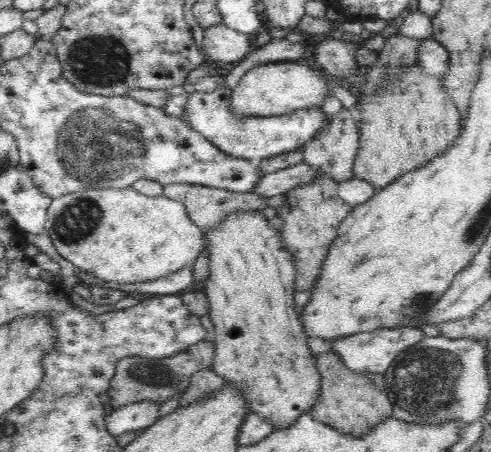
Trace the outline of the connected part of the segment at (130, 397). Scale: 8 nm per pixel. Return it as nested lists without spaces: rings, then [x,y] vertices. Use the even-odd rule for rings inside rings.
[[[206,339],[191,344],[190,347],[178,352],[170,358],[144,358],[143,356],[127,356],[116,363],[115,374],[110,382],[107,393],[110,395],[109,404],[114,408],[120,408],[126,404],[151,400],[162,405],[166,400],[174,396],[183,395],[190,380],[196,372],[211,368],[215,355],[215,343]]]

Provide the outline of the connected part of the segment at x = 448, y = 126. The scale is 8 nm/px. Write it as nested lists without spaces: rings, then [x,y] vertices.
[[[414,64],[406,68],[407,72],[400,77],[388,77],[372,96],[364,96],[357,104],[360,142],[357,157],[353,166],[353,178],[365,180],[377,190],[386,188],[396,182],[400,176],[422,168],[434,160],[440,153],[446,152],[459,140],[461,118],[454,101],[443,88],[442,80],[428,75],[422,66]]]

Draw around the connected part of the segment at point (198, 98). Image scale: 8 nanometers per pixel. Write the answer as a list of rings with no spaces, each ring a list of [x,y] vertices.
[[[221,84],[213,92],[194,91],[189,94],[182,119],[228,156],[253,162],[303,149],[304,144],[322,133],[331,120],[320,107],[301,108],[278,116],[235,116],[230,99],[231,89]]]

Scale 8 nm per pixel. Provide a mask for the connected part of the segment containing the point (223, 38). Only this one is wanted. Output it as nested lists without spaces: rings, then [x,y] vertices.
[[[223,23],[204,31],[203,52],[218,63],[245,60],[254,48],[253,37],[240,33]]]

